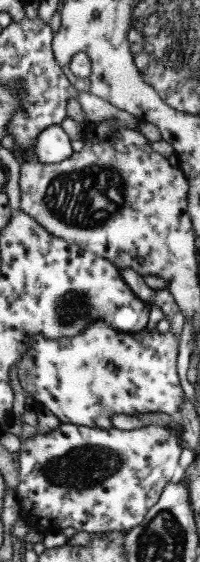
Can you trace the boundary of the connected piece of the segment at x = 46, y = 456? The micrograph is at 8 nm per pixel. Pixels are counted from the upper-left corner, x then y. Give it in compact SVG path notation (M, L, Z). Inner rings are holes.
M61 423L48 433L36 434L20 443L16 456L20 482L16 499L21 508L19 517L28 527L42 533L73 527L77 531L101 534L111 531L127 532L142 523L148 510L156 505L166 484L179 473L179 458L184 441L172 427L150 424L132 430L100 429Z

